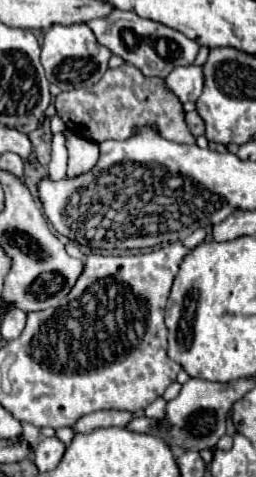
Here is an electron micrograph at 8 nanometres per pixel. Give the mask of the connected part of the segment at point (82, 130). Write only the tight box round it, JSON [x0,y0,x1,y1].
[55,63,195,143]

